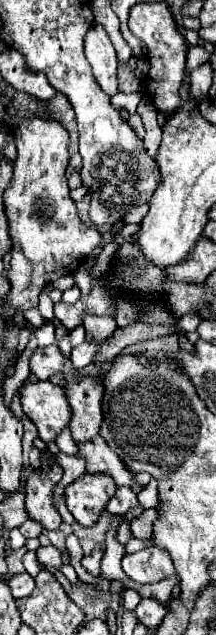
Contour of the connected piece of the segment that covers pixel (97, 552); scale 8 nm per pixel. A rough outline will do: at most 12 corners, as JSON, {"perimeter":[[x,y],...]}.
{"perimeter":[[94,545],[92,553],[82,559],[86,571],[99,575],[102,545]]}

